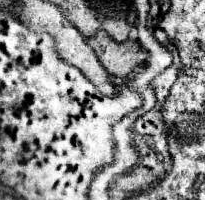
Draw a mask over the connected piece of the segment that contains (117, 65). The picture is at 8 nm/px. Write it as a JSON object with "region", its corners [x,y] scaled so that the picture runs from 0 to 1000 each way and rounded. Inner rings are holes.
{"region":[[[507,150],[439,180],[429,230],[468,260],[498,330],[576,390],[615,390],[712,300],[712,250],[673,210],[566,210]]]}

